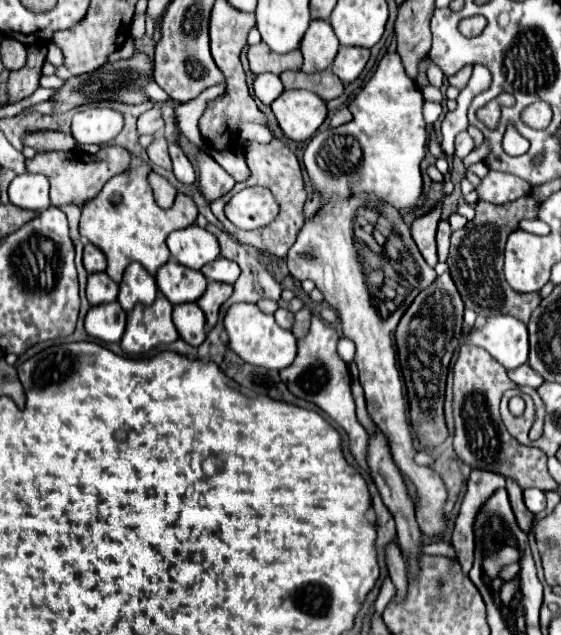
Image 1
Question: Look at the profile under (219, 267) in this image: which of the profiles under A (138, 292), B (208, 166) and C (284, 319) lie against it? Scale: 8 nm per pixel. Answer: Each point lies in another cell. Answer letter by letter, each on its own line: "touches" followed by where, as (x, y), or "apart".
A: apart
B: apart
C: apart

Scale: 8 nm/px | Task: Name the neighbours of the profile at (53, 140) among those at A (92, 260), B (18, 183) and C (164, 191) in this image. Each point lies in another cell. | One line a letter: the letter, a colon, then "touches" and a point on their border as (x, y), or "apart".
A: apart
B: apart
C: apart

